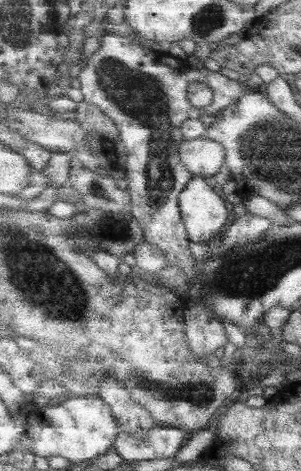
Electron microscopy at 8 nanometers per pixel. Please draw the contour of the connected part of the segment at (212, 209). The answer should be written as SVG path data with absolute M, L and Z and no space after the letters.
M193 176L180 195L179 203L192 242L210 243L226 229L230 209L203 176Z

